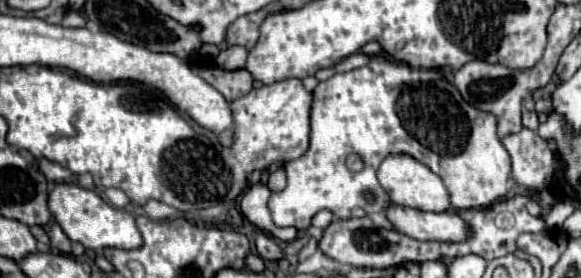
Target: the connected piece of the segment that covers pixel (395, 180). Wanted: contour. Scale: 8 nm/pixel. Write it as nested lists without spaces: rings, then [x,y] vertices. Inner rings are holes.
[[[394,154],[388,156],[378,168],[378,180],[382,188],[390,194],[392,204],[422,210],[422,212],[446,212],[450,208],[450,194],[440,176],[436,176],[428,166],[414,160],[412,156]]]

